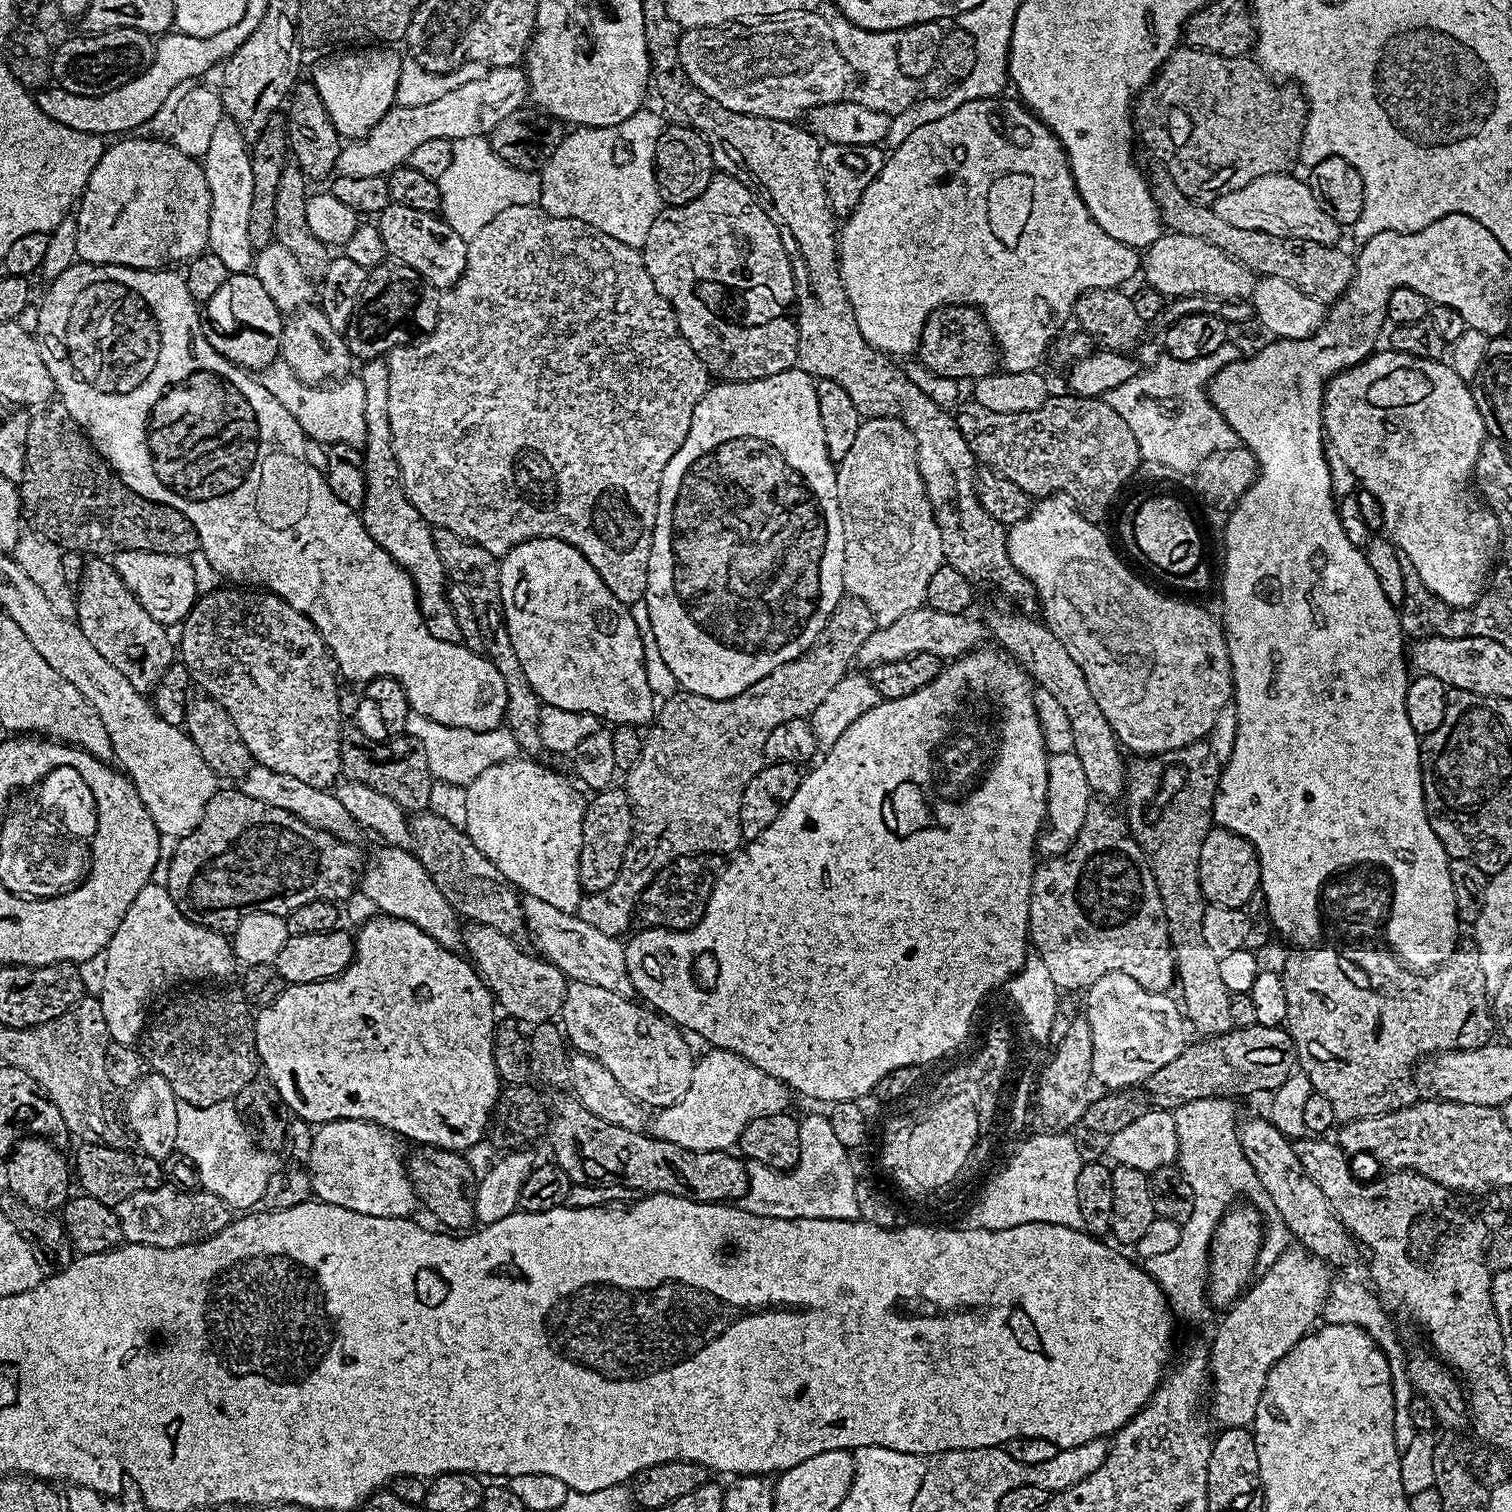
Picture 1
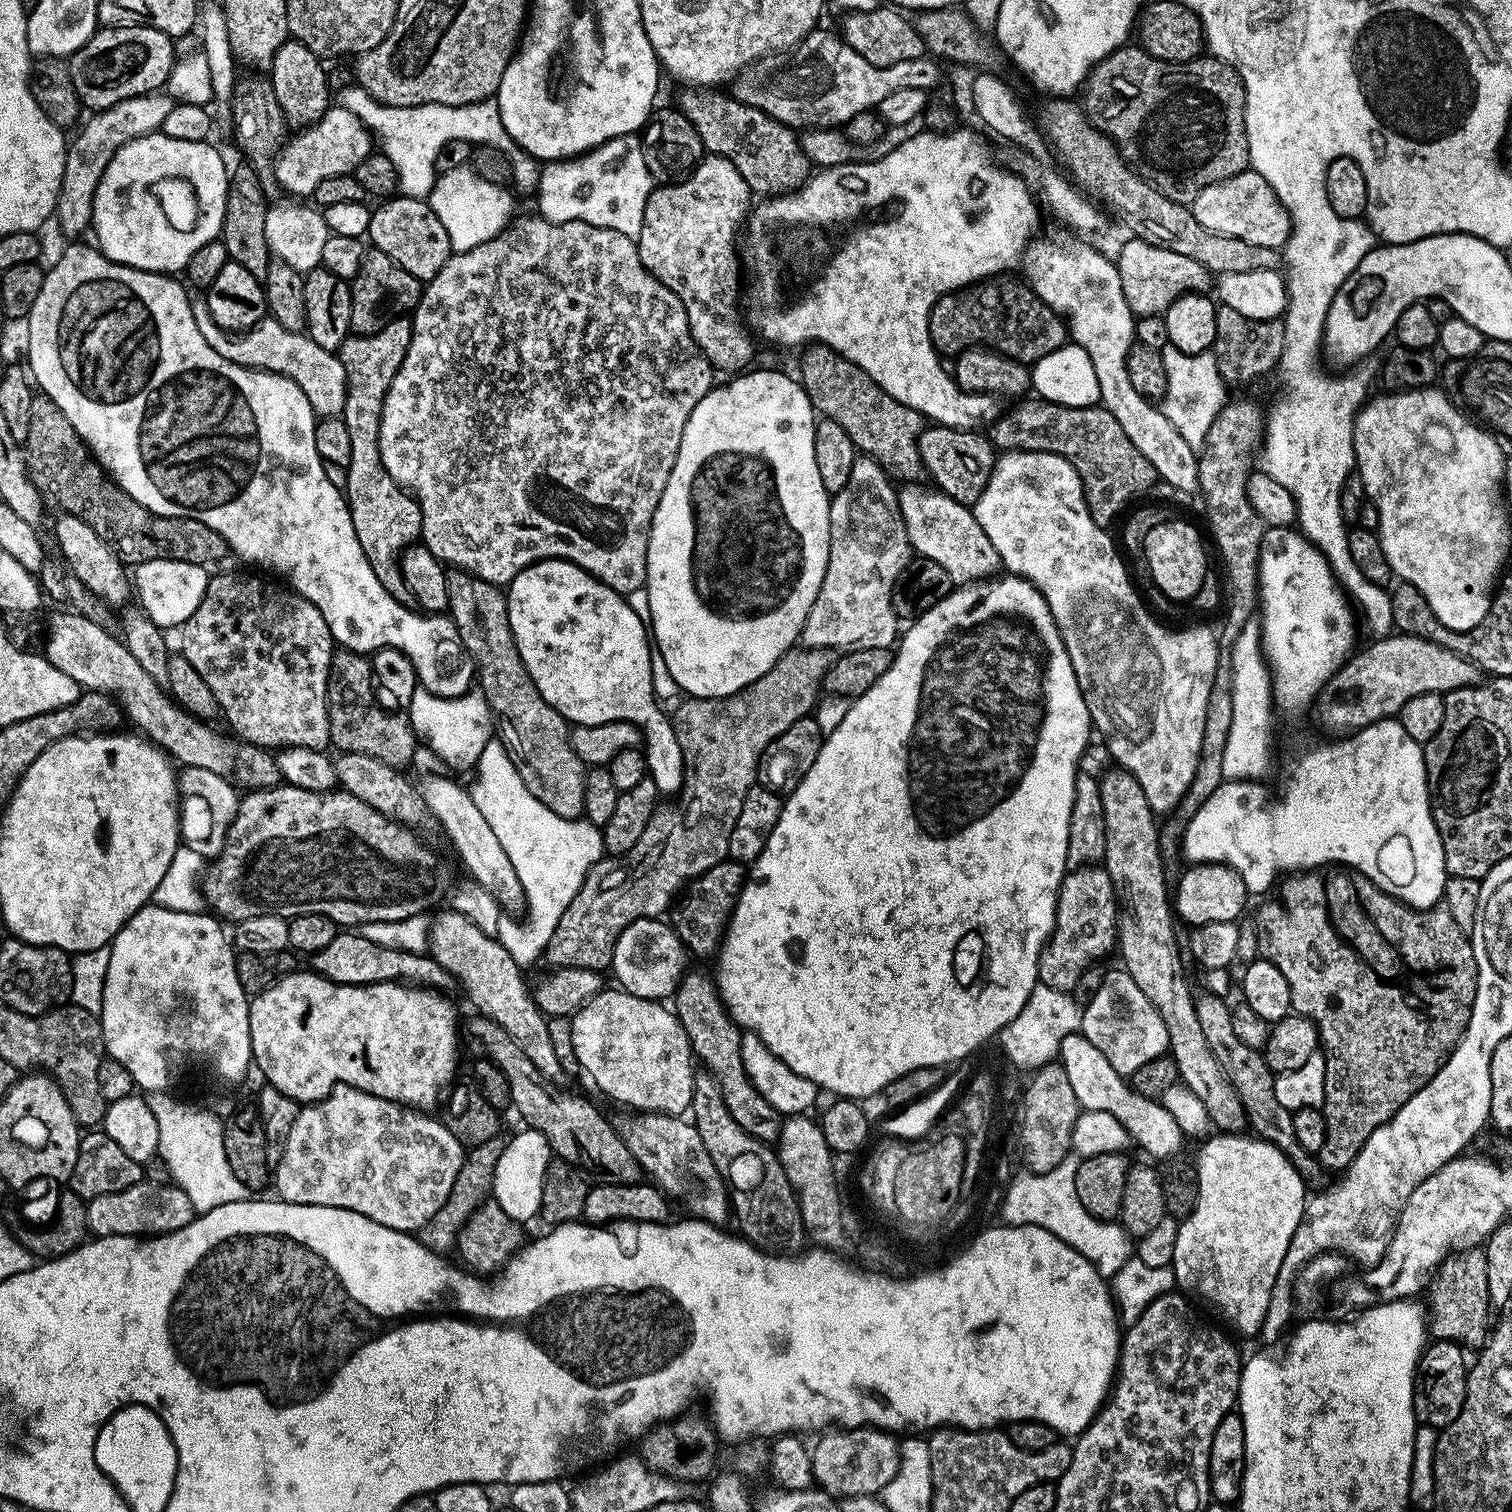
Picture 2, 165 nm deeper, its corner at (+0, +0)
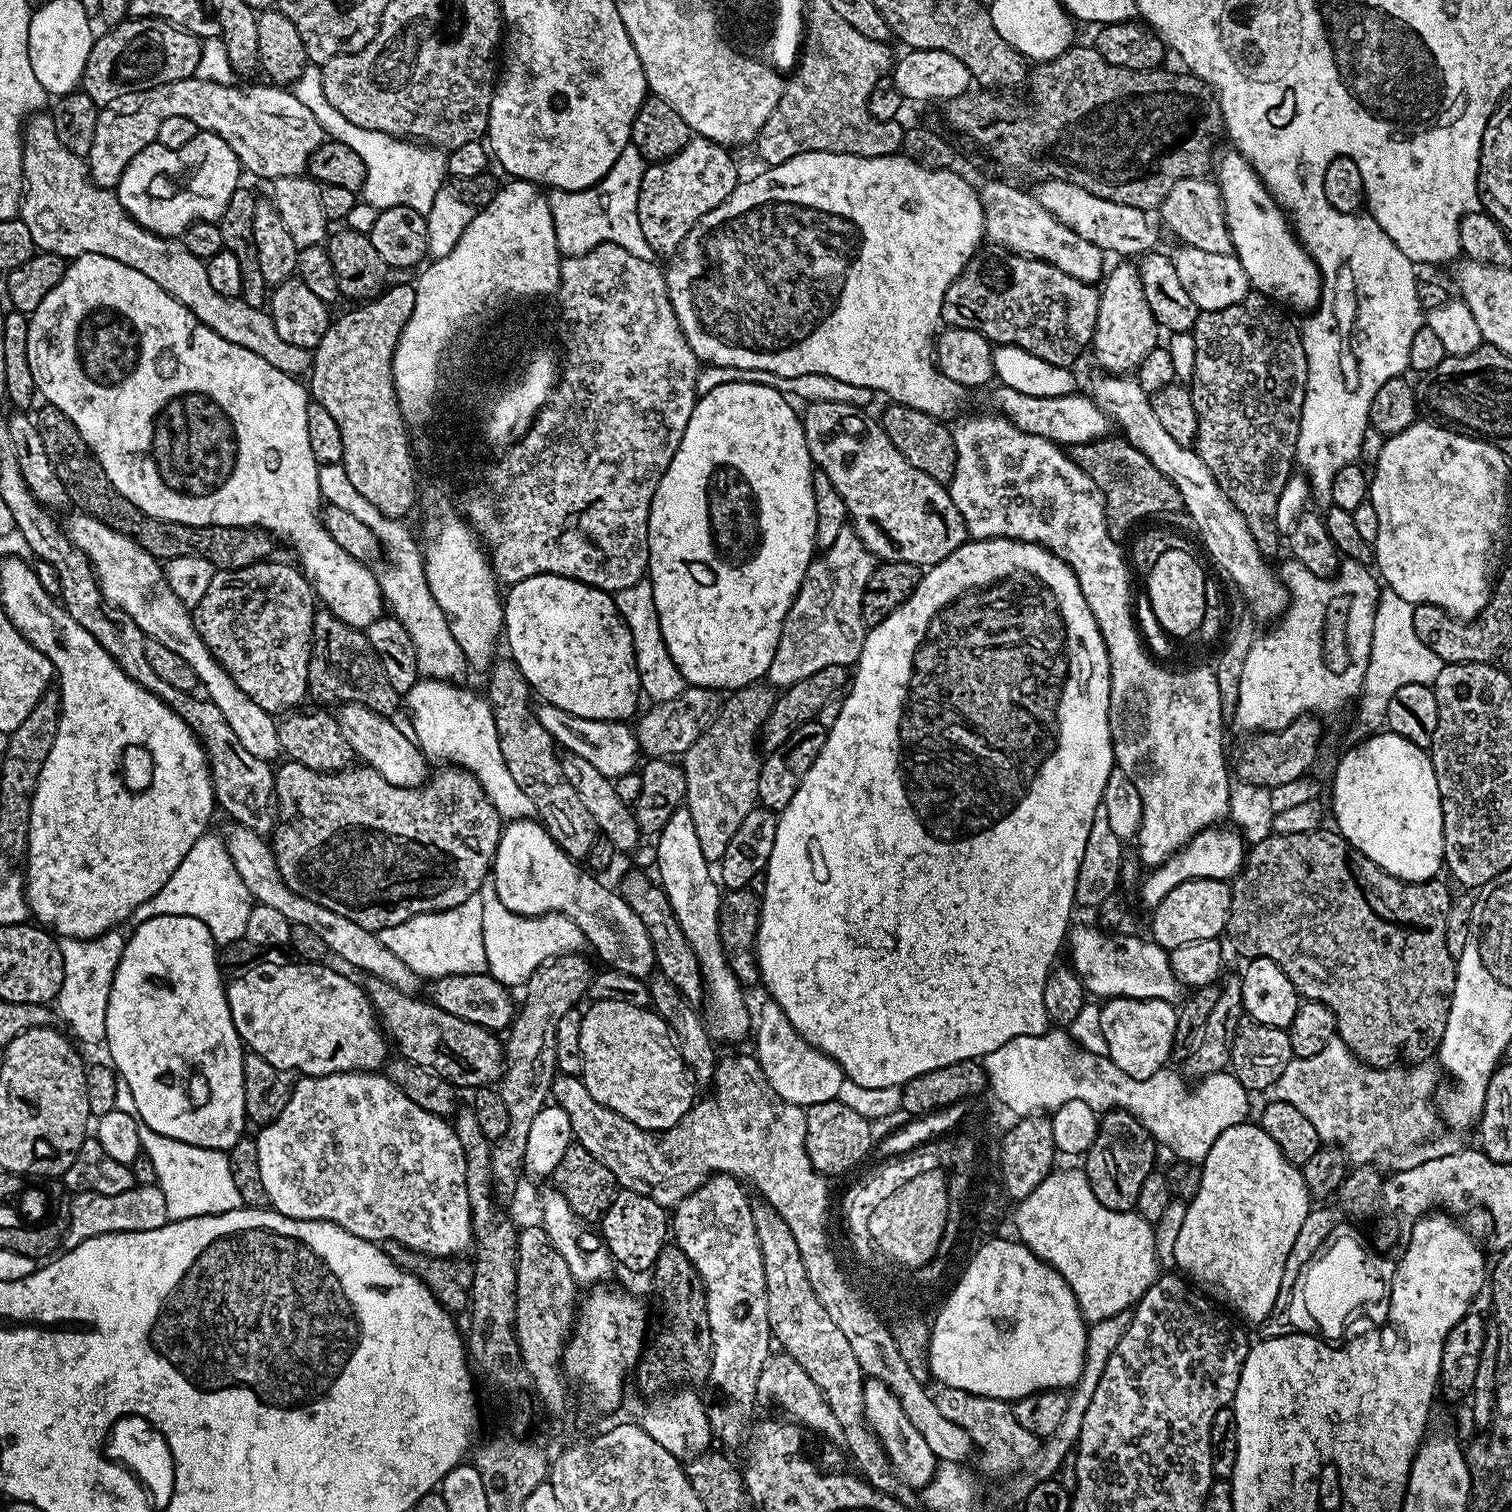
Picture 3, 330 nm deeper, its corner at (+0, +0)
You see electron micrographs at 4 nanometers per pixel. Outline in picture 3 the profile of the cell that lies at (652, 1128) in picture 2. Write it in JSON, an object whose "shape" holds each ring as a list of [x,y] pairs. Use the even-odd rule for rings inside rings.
{"shape":[[[712,1174],[699,1188],[676,1205],[670,1216],[670,1236],[680,1247],[682,1254],[690,1258],[708,1297],[708,1321],[712,1344],[709,1383],[724,1396],[720,1410],[710,1414],[715,1439],[728,1448],[743,1443],[753,1421],[754,1406],[758,1404],[757,1386],[765,1362],[772,1354],[772,1335],[769,1326],[769,1310],[766,1299],[766,1274],[762,1250],[758,1246],[758,1234],[752,1213],[753,1201],[744,1193],[745,1185],[735,1176]]]}

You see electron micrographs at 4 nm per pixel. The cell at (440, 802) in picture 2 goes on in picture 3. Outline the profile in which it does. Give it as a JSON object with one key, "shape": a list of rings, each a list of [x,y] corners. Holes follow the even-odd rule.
{"shape":[[[351,702],[338,712],[340,729],[346,734],[346,742],[351,746],[353,753],[360,756],[365,765],[380,774],[394,786],[410,788],[419,785],[429,775],[430,768],[427,768],[426,757],[420,751],[420,745],[410,742],[394,726],[394,722],[387,716],[381,716],[372,708],[365,708],[359,702]]]}

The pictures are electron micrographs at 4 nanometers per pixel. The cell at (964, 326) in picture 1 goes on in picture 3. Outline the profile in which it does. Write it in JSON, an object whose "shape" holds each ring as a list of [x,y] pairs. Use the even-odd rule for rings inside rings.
{"shape":[[[984,246],[946,290],[940,314],[945,325],[973,328],[991,340],[993,345],[1013,344],[1054,366],[1066,368],[1075,365],[1084,348],[1086,352],[1091,345],[1092,336],[1096,333],[1099,305],[1100,293],[1093,285],[1070,278],[1070,274],[1058,270],[1058,266],[1044,260],[1033,260],[1031,256],[1020,256],[999,246]]]}

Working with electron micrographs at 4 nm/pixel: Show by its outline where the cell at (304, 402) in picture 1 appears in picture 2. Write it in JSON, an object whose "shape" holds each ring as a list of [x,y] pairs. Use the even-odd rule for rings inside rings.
{"shape":[[[193,299],[191,306],[194,322],[198,322],[202,338],[206,338],[208,345],[217,354],[222,354],[222,358],[243,368],[259,368],[262,372],[273,372],[290,378],[300,387],[302,394],[306,394],[306,402],[310,402],[317,417],[340,416],[343,413],[348,393],[348,375],[337,353],[322,350],[322,346],[318,346],[318,342],[311,340],[304,332],[286,330],[271,318],[259,320],[254,327],[244,332],[229,332],[212,321],[207,299]]]}

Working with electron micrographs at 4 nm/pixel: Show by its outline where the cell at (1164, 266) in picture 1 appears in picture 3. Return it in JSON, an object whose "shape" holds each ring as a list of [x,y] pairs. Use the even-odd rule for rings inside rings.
{"shape":[[[1116,262],[1107,269],[1103,277],[1102,285],[1099,289],[1100,305],[1098,306],[1098,318],[1096,319],[1096,333],[1092,336],[1090,345],[1091,351],[1096,351],[1096,360],[1101,364],[1101,369],[1107,370],[1112,374],[1128,374],[1139,368],[1142,358],[1151,348],[1157,347],[1156,332],[1158,325],[1154,314],[1150,314],[1150,306],[1146,306],[1146,298],[1142,294],[1142,282],[1140,281],[1140,270],[1132,262]]]}

